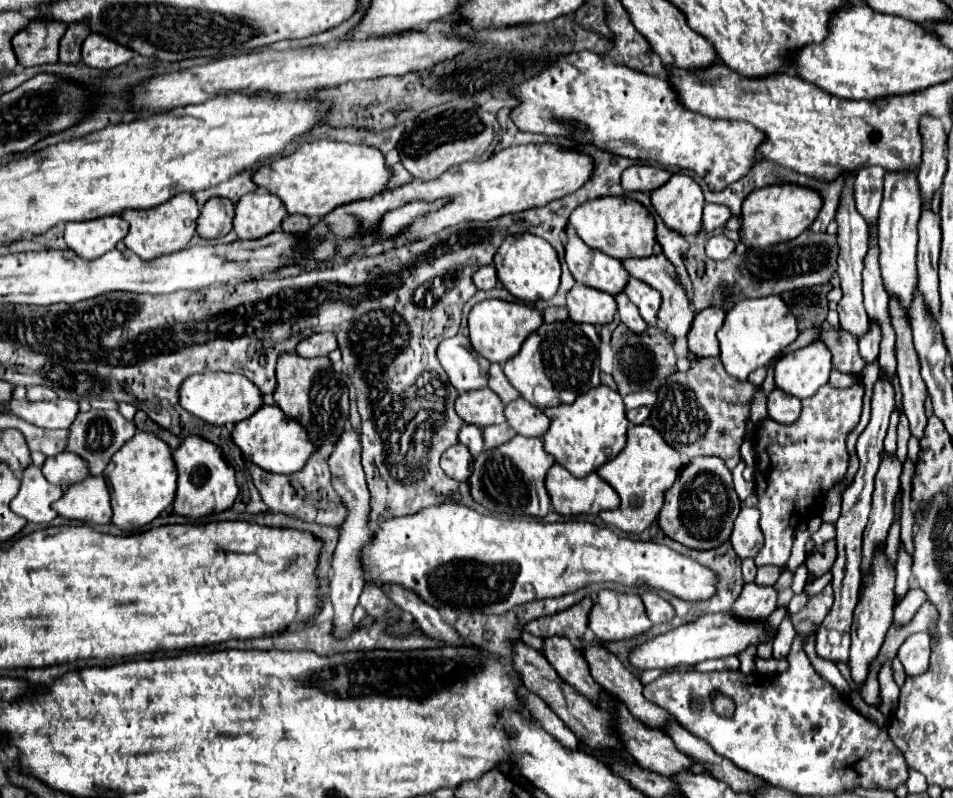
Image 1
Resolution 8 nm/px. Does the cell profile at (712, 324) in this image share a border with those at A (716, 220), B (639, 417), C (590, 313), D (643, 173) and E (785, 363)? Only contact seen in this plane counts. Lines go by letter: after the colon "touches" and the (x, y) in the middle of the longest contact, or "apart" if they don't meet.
A: apart
B: apart
C: apart
D: apart
E: apart

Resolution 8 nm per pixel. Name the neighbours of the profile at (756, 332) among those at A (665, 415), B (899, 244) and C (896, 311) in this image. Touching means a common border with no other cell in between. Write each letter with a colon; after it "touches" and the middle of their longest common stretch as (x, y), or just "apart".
A: touches (729, 372)
B: apart
C: apart

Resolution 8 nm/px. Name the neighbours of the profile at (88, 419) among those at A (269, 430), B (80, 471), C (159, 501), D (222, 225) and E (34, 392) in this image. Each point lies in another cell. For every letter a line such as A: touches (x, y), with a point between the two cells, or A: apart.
A: apart
B: touches (79, 458)
C: touches (119, 449)
D: apart
E: apart

